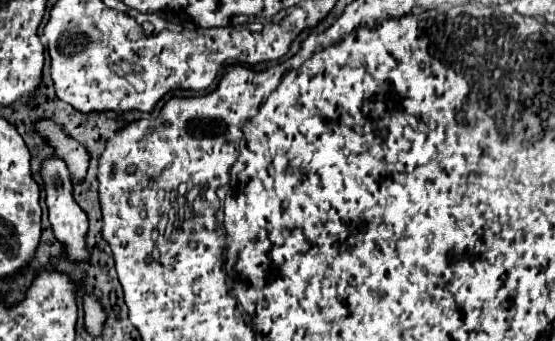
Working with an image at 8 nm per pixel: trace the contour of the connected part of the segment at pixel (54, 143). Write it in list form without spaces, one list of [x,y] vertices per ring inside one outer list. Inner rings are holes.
[[[39,120],[35,124],[35,132],[53,148],[53,156],[61,158],[71,174],[71,182],[73,184],[81,184],[85,180],[87,168],[89,168],[89,152],[87,148],[77,142],[75,138],[71,138],[63,126],[59,126],[53,120]]]

